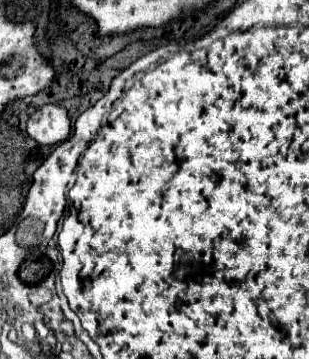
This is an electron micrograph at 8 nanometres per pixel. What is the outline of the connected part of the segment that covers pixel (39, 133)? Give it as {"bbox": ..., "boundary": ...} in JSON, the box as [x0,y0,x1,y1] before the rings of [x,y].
{"bbox":[28,104,70,144],"boundary":[[[44,104],[28,118],[28,136],[38,144],[60,144],[70,136],[68,110],[60,104]]]}

